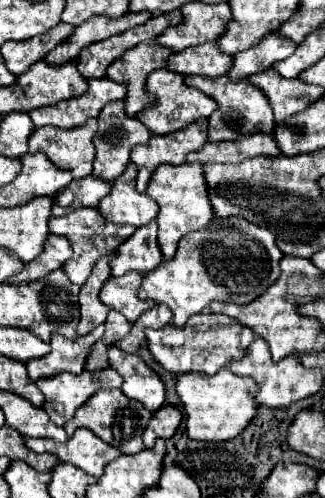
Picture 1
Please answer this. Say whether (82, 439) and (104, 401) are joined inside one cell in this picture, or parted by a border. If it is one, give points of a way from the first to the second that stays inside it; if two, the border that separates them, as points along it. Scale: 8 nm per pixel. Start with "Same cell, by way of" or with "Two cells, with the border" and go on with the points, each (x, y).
Two cells, with the border (70, 437), (79, 428), (89, 429), (107, 444), (115, 448), (119, 447), (123, 451), (123, 455)

